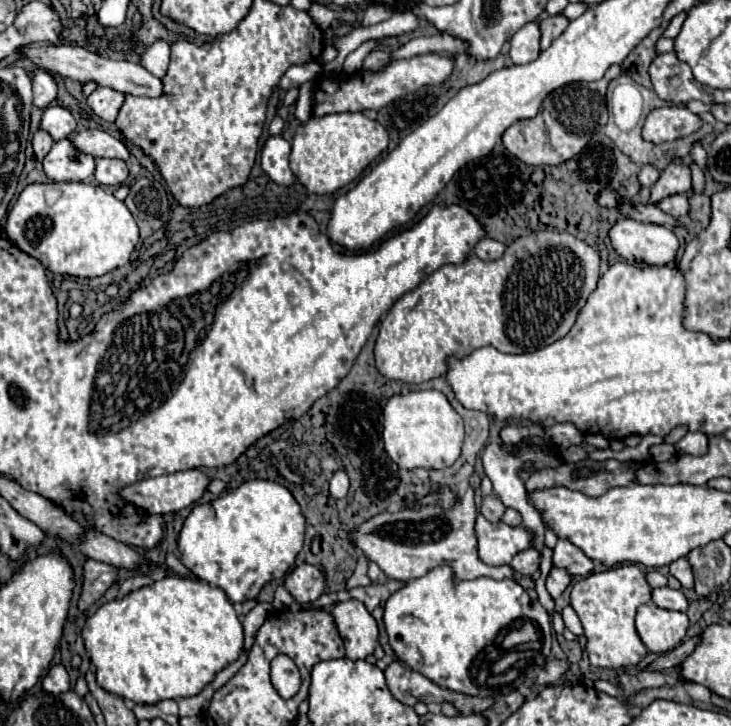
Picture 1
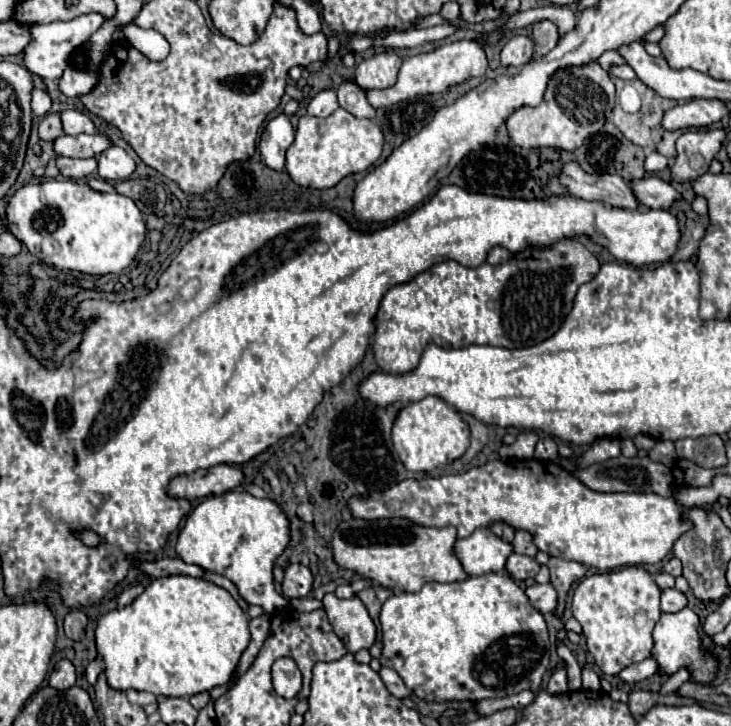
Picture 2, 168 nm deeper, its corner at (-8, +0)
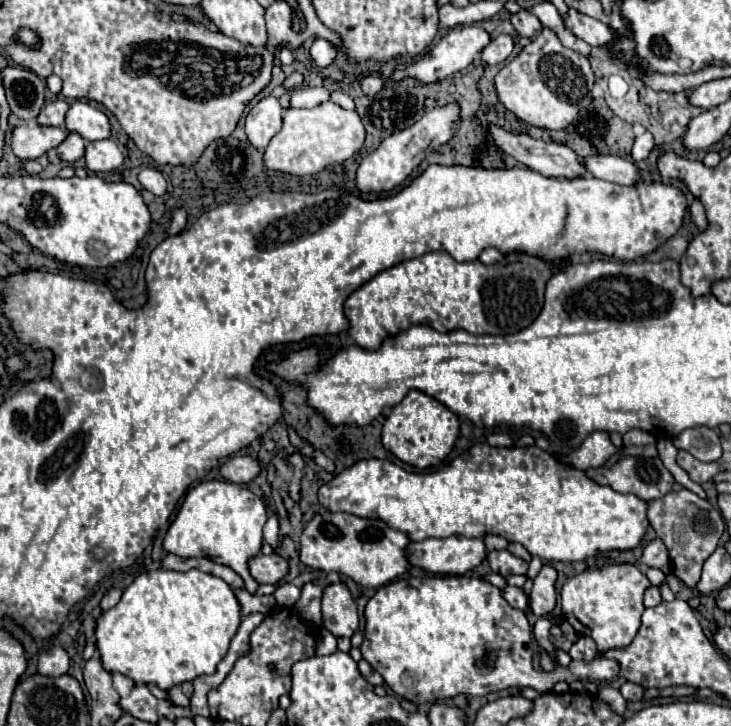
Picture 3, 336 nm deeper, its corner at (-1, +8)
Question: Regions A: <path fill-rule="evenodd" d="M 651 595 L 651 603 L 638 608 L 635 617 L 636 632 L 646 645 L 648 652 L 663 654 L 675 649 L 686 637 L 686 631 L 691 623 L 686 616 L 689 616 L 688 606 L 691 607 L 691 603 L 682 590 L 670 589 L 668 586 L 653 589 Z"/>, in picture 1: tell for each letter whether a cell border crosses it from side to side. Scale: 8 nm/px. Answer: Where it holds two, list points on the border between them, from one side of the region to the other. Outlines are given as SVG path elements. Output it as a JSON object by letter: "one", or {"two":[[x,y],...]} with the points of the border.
{"A":{"two":[[651,602],[661,608],[687,612]]}}

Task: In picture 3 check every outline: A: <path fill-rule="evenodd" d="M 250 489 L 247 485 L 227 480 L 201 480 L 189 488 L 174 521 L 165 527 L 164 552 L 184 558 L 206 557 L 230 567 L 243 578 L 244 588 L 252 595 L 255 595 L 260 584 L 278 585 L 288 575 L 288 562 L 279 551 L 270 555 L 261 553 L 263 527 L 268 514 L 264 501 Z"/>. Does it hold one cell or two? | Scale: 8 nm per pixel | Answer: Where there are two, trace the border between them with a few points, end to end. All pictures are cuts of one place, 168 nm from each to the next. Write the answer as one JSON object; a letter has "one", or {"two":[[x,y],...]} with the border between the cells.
{"A":{"two":[[260,553],[255,554],[247,561],[249,574],[259,584]]}}

